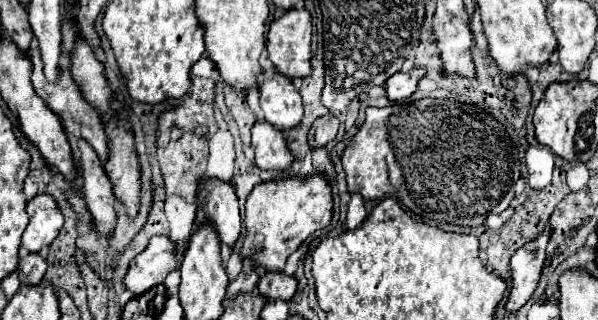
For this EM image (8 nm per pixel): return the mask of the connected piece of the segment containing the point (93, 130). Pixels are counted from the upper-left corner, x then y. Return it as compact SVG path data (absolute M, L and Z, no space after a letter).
M31 41L31 57L33 61L33 75L31 75L31 81L33 81L33 87L37 91L39 97L43 97L43 101L47 103L47 107L53 109L53 113L57 113L63 121L63 127L69 135L77 135L85 141L89 141L89 145L97 151L97 155L101 157L101 161L107 161L107 137L105 137L105 129L103 129L103 121L99 119L97 111L81 97L81 91L79 87L75 85L71 73L69 73L69 59L67 57L61 57L59 59L59 77L55 79L55 83L47 81L45 73L43 73L43 61L39 57L39 41Z

